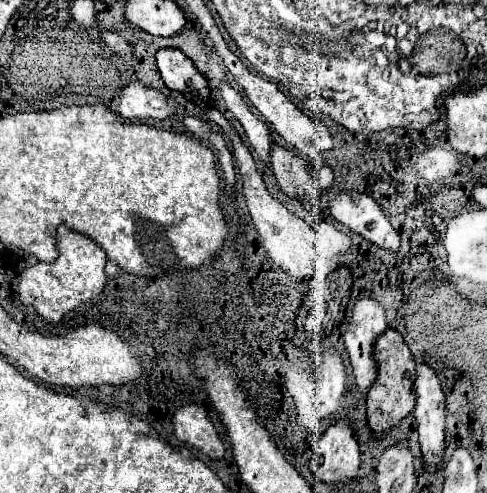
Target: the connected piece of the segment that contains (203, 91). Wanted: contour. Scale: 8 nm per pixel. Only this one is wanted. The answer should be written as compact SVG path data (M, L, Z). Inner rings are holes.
M175 48L159 50L157 66L167 88L189 96L199 96L203 102L211 100L211 88L207 78L193 66L193 62L183 52Z

